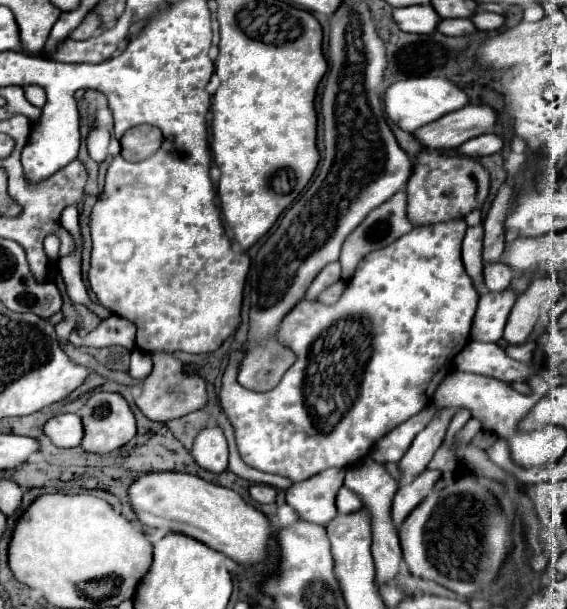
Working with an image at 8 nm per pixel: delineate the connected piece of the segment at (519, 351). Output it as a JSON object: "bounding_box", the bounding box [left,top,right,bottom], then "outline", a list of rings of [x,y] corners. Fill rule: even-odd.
{"bounding_box":[506,342,536,362],"outline":[[[528,342],[526,346],[508,346],[506,352],[508,356],[512,356],[514,360],[520,360],[520,362],[530,362],[532,360],[532,352],[534,352],[536,344],[534,342]]]}

